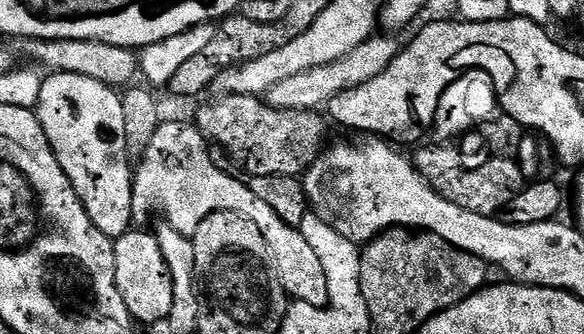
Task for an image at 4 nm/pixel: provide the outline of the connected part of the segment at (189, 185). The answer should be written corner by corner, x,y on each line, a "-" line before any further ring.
161,121
158,132
154,132
154,140
146,148
146,152
139,159
134,170
132,180
132,221
136,224
144,224
144,221
151,216
155,210
164,210
163,221
169,226
173,226
178,233
187,238
191,238
194,232
198,232
198,224
206,220
214,212
234,212
246,216
254,224
258,224
258,232
262,232
262,240
266,240
268,256
272,259
272,269
276,279
280,281
280,286
288,295
289,299
297,302
304,302
306,305
319,306
321,308
328,305
328,281
326,280
326,268
322,268
322,260
318,260
318,252
310,248
310,243
306,241
306,236
297,227
286,224
270,204
265,204
259,196
254,196
250,192
247,181
235,178
232,174
227,174
222,167
216,166
214,159
208,155
210,143
200,130
191,121
188,122
168,122

